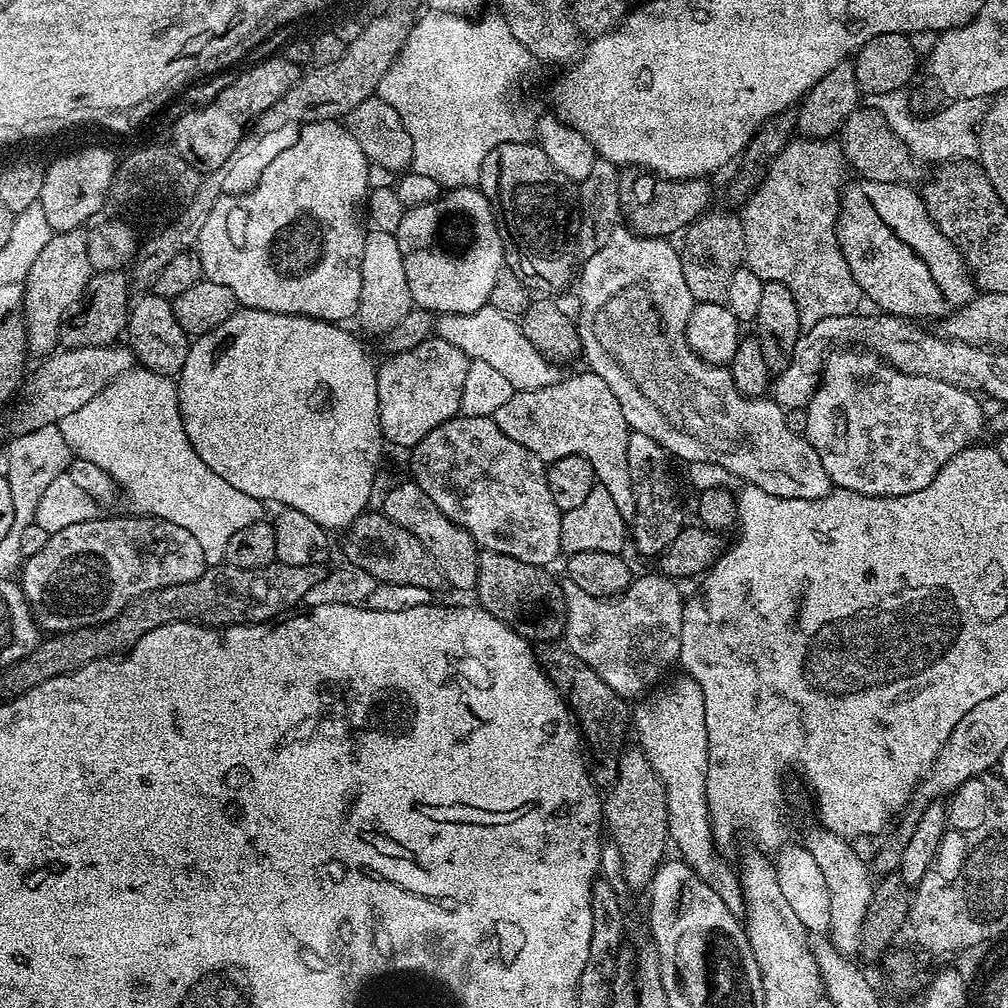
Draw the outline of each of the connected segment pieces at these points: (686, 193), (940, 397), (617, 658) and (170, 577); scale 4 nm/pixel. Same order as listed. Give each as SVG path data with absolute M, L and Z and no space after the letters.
M624 166L620 168L620 211L627 227L641 236L658 236L672 238L676 231L687 229L698 217L709 211L712 200L712 188L707 179L669 180L657 176L655 172L639 166Z
M848 346L843 350L833 352L824 361L820 385L816 388L815 394L809 398L802 412L804 415L802 432L807 436L810 446L814 446L814 450L818 450L818 458L822 458L822 466L826 466L826 474L831 478L836 488L845 488L867 496L905 496L906 494L914 494L914 490L926 490L926 486L930 486L930 482L934 482L938 470L942 470L942 466L946 466L946 462L950 462L950 458L954 458L954 454L958 454L964 448L973 447L977 443L976 435L986 428L986 412L984 416L984 408L980 405L979 399L981 400L979 395L969 392L966 388L959 388L929 376L911 376L890 366L886 360L881 360L875 352L857 350L855 347Z
M654 572L637 575L631 586L616 596L599 597L587 594L565 577L560 584L565 606L565 647L624 699L641 697L680 659L686 600L677 584L675 579Z
M123 515L74 522L66 526L66 530L51 533L46 546L23 561L18 572L18 583L32 605L37 625L45 633L69 632L75 628L105 624L123 610L127 601L166 586L194 582L209 567L202 554L202 546L198 546L194 534L182 530L182 526L174 526L174 522L153 516Z

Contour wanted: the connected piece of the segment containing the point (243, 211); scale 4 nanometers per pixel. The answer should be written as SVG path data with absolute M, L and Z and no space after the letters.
M336 120L316 121L313 124L305 124L297 131L297 141L288 150L283 150L270 166L266 167L257 182L257 186L244 195L223 195L217 198L216 205L210 210L210 218L206 226L202 227L198 241L198 251L205 280L218 282L218 286L226 286L230 294L234 294L237 305L240 308L253 308L254 310L266 310L278 314L290 314L291 316L309 316L319 320L333 322L348 322L357 315L360 310L360 295L362 294L362 250L364 249L364 237L366 228L360 225L360 216L356 213L356 204L363 205L370 191L368 184L368 171L370 165L362 154L362 146L354 142L354 138L348 133L347 127Z

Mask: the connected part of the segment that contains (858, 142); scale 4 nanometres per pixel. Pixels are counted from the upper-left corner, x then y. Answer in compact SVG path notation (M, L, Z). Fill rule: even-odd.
M856 107L844 120L838 131L838 143L844 151L847 167L856 171L857 177L874 182L912 182L918 161L900 140L898 134L886 124L886 118L877 108Z

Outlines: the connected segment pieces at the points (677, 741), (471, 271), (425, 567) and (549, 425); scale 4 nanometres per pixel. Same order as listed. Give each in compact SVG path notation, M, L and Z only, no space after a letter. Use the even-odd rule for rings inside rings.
M687 674L680 675L680 678L674 678L668 682L663 681L660 685L657 685L654 689L651 689L646 695L643 695L638 701L638 705L633 707L632 710L632 728L634 731L634 736L637 736L638 746L644 757L650 762L651 766L660 776L660 781L664 784L664 789L667 794L667 822L668 822L668 835L669 841L675 846L677 846L680 853L679 857L681 860L693 870L700 878L704 879L712 889L719 895L722 902L727 902L728 900L744 900L744 890L741 884L741 879L738 877L737 871L730 868L729 864L718 854L716 848L718 849L718 844L715 839L715 833L712 830L712 820L709 818L709 804L708 798L706 796L706 780L709 774L709 738L706 733L706 710L705 710L705 699L702 697L701 687L698 686L695 679Z
M479 187L453 188L437 196L435 200L420 204L416 208L407 209L402 218L402 226L398 226L395 233L398 250L402 250L402 262L406 266L406 282L410 286L412 303L415 307L425 308L433 314L443 314L445 312L473 312L488 304L490 290L494 290L494 281L498 279L498 274L505 271L506 261L504 259L504 243L496 225L496 216L492 212L492 203L486 198L486 194L480 191Z
M365 511L347 529L345 559L360 569L366 570L377 583L409 584L433 592L441 585L444 586L446 581L439 566L422 546L422 542L418 541L417 536L410 534L404 527L398 526L383 511L372 511Z
M581 370L577 376L565 375L554 386L538 390L513 391L506 406L498 406L492 420L518 446L526 446L538 458L551 462L563 456L581 456L594 466L599 487L613 497L624 521L634 514L634 482L630 482L630 462L626 462L629 426L614 398L614 390L598 374Z

